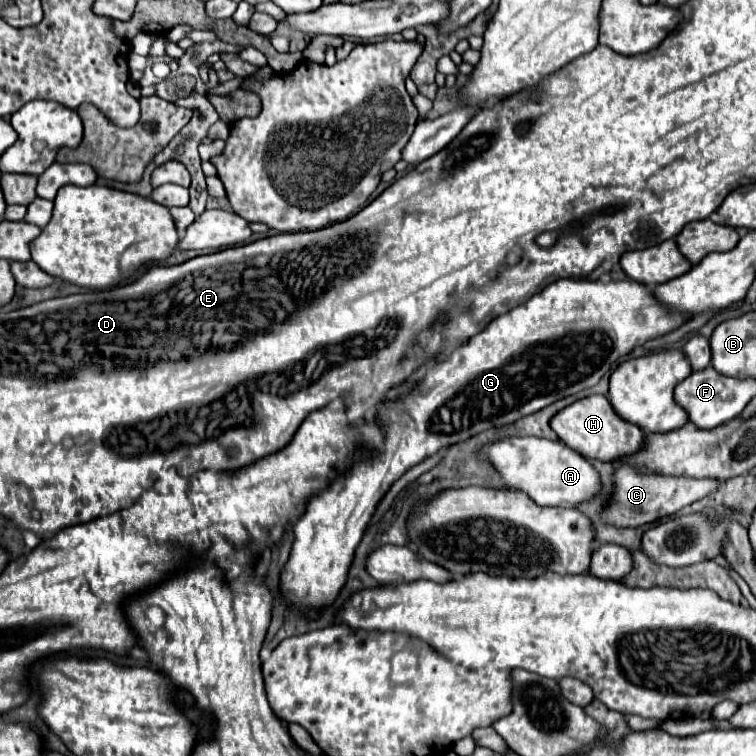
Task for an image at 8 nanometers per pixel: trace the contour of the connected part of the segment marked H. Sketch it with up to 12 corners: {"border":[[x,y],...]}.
{"border":[[604,395],[568,405],[550,421],[588,459],[618,463],[646,439]]}

